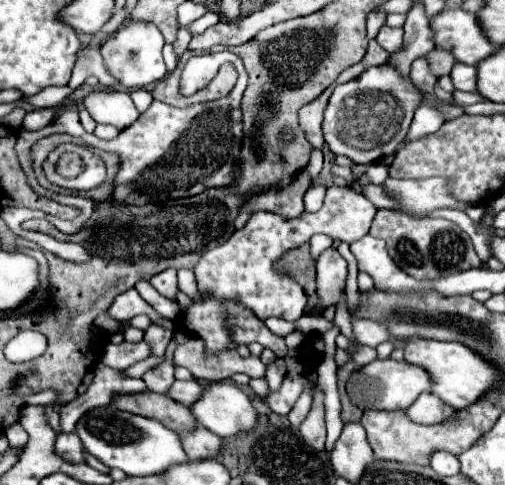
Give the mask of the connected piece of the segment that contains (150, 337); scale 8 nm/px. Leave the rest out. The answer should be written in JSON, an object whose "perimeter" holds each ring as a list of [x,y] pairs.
{"perimeter":[[[150,325],[150,327],[146,329],[146,333],[144,333],[144,341],[150,345],[150,351],[152,351],[152,355],[156,355],[156,357],[162,357],[162,355],[164,355],[166,345],[168,345],[170,339],[172,339],[172,331],[162,329],[162,327],[158,327],[158,325]]]}

